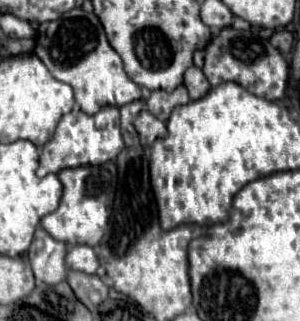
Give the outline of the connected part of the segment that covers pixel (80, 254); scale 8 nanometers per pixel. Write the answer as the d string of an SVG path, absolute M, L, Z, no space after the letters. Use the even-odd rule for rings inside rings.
M85 244L69 248L65 262L67 262L69 270L77 270L77 272L85 272L85 274L95 274L99 268L95 250L91 246L85 246Z

